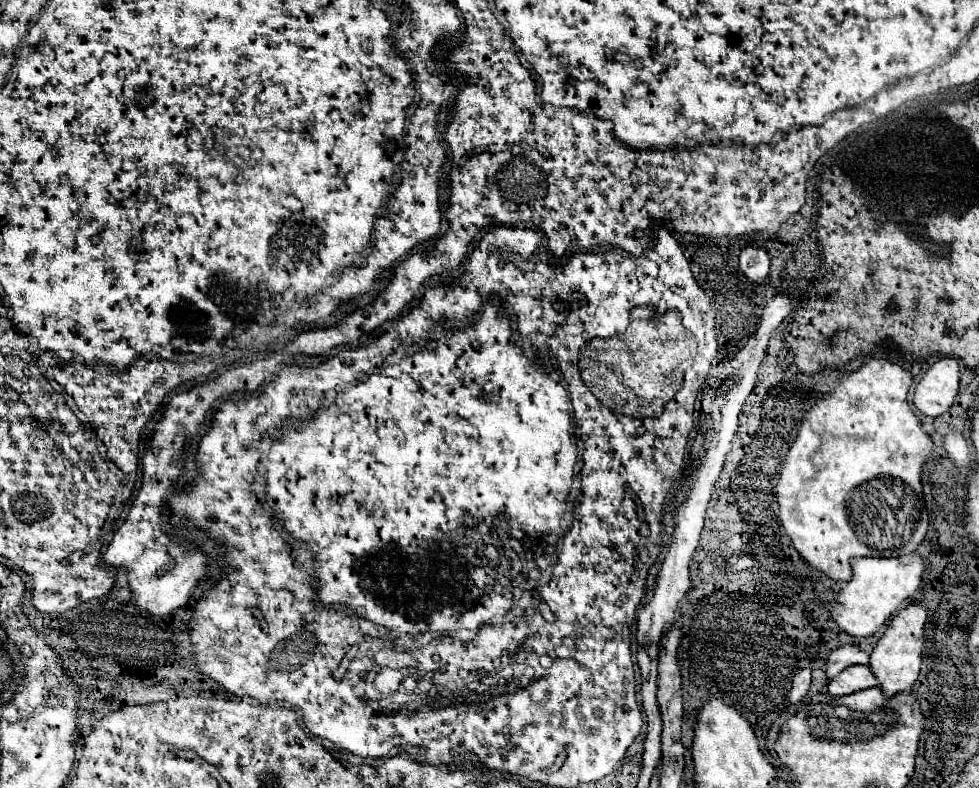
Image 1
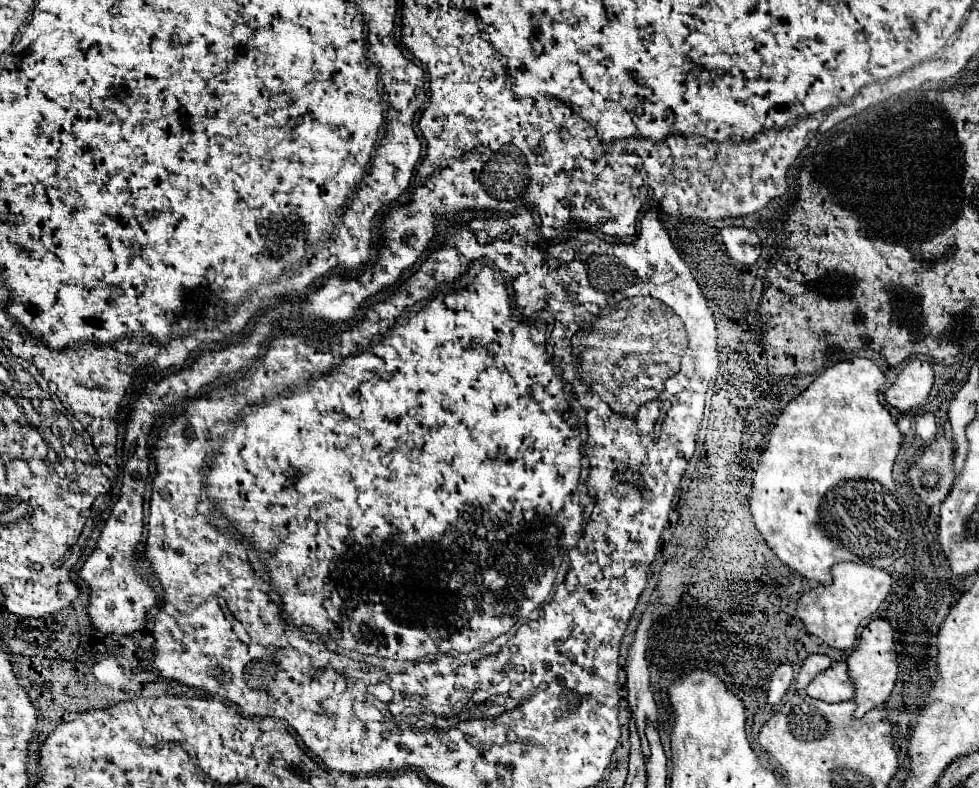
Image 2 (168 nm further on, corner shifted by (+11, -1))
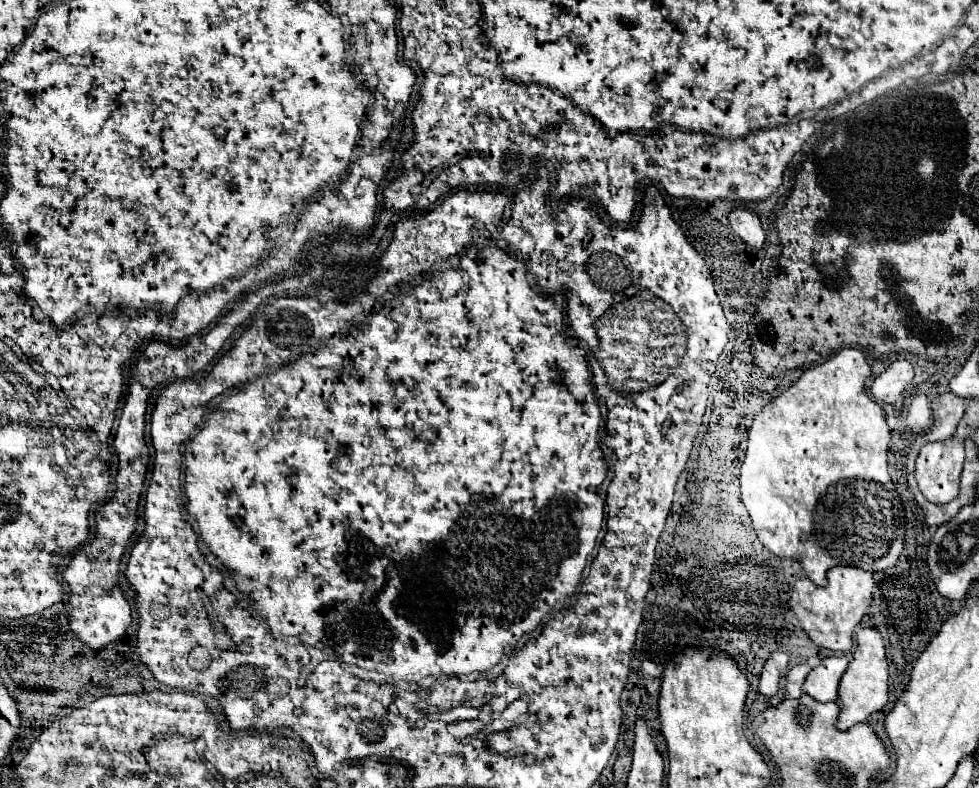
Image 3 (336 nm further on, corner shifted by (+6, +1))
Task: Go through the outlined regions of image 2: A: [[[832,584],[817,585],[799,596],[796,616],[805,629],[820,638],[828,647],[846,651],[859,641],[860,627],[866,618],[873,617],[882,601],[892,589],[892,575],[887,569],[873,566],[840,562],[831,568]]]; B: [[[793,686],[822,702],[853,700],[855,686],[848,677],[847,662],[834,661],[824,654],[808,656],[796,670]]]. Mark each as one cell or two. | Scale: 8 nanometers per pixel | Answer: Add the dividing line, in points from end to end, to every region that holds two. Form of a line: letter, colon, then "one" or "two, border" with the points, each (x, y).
A: one
B: two, border (835, 661), (820, 671), (805, 686), (804, 691)

